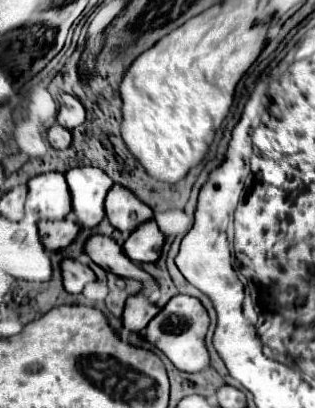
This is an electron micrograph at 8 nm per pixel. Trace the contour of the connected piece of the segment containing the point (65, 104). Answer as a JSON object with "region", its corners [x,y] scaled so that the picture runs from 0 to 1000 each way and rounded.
{"region":[[[213,225],[187,230],[187,260],[194,265],[187,265],[187,279],[181,279],[181,299],[194,309],[232,319],[238,309],[270,299],[270,265],[238,235],[225,235]]]}

